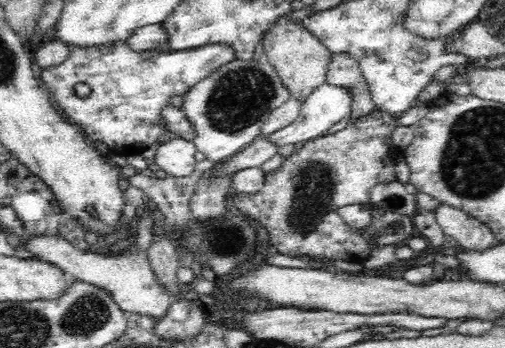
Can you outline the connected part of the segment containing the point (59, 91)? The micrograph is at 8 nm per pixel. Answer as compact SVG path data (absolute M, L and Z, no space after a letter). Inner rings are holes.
M121 40L99 46L68 44L68 55L63 62L41 69L41 82L43 82L42 87L49 94L53 94L53 100L63 110L63 114L83 130L86 138L101 140L107 144L111 152L127 157L129 154L140 154L146 144L157 142L158 136L165 132L166 128L160 119L160 110L162 106L169 104L171 96L182 95L212 70L235 59L234 47L225 42L165 52L135 52ZM79 82L85 82L90 86L91 93L88 96L81 98L76 95L75 86Z

